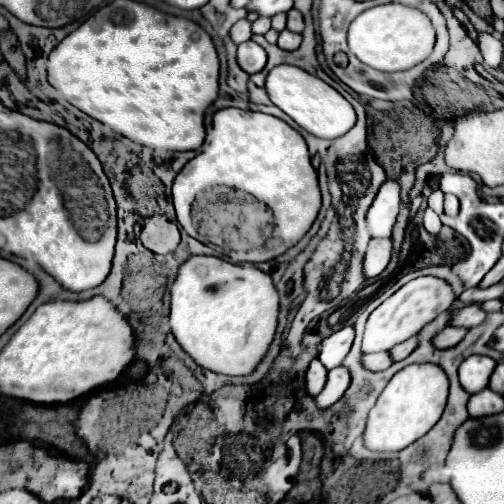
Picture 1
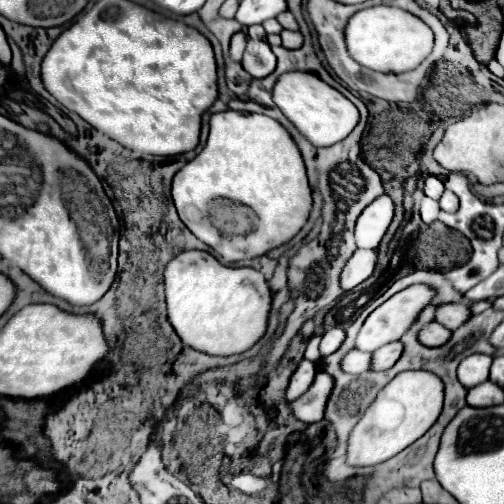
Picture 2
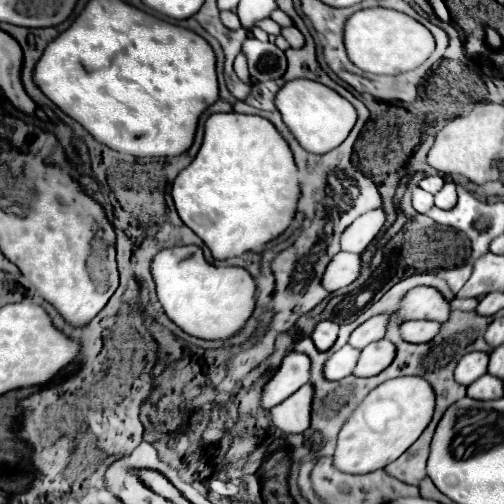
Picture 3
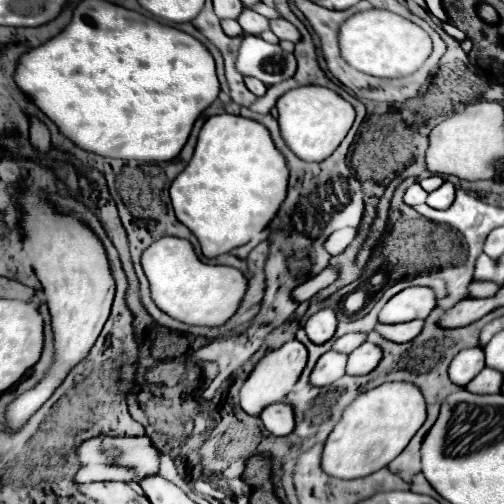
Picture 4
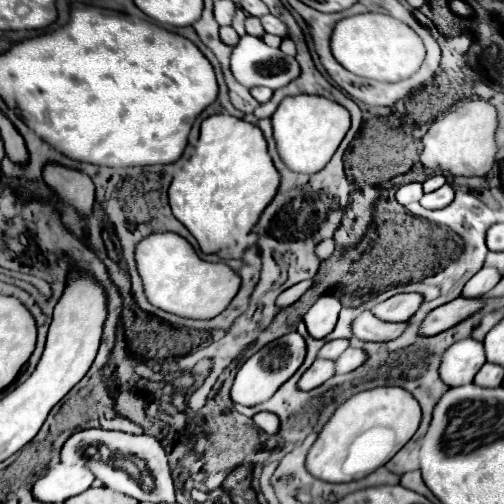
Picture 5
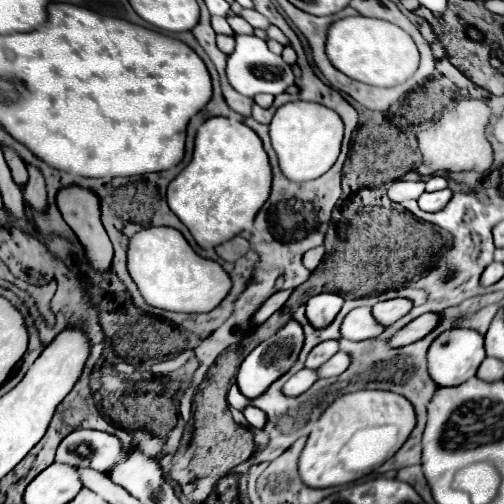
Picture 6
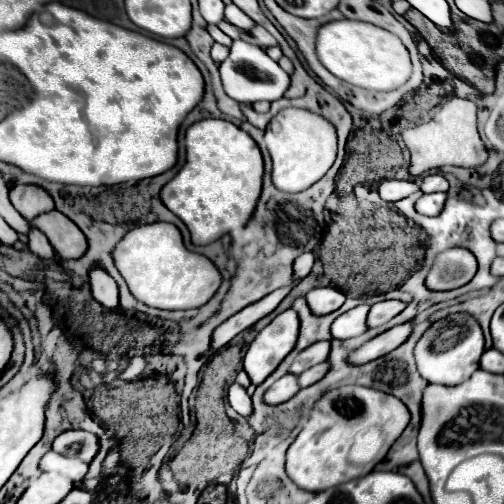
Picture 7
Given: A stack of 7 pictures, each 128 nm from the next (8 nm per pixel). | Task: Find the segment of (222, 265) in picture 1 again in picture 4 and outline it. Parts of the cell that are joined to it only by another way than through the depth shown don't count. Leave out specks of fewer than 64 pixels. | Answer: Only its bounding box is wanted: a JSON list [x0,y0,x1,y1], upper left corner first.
[142,236,246,326]

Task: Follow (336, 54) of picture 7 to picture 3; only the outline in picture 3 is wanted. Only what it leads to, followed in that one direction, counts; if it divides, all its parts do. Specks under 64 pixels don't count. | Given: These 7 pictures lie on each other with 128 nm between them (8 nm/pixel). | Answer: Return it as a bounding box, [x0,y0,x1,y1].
[344,8,434,74]

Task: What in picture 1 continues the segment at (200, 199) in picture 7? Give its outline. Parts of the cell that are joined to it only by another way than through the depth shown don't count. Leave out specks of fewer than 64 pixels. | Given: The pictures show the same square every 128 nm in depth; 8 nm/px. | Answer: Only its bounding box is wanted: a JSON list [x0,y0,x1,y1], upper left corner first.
[172,108,322,264]

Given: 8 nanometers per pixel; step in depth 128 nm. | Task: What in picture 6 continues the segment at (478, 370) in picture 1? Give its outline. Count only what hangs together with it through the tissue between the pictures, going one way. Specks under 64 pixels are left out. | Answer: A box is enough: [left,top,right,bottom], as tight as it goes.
[428,328,484,386]

